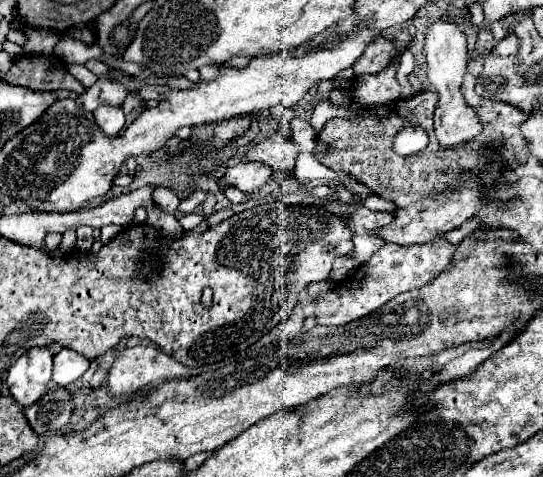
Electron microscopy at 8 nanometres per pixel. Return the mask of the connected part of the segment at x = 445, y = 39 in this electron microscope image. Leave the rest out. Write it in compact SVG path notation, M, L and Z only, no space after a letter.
M437 21L425 29L425 53L427 53L427 77L431 87L439 91L439 101L435 105L433 127L441 147L453 147L465 141L471 141L483 131L483 125L473 107L461 95L461 83L467 67L467 39L455 21Z

